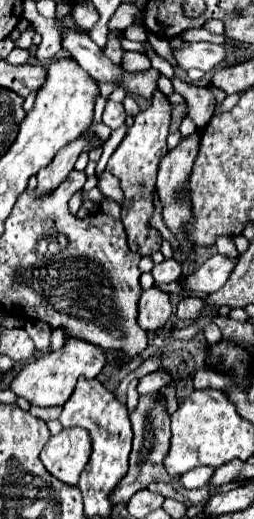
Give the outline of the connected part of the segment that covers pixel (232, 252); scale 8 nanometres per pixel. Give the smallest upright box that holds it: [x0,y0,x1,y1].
[215,236,238,257]

